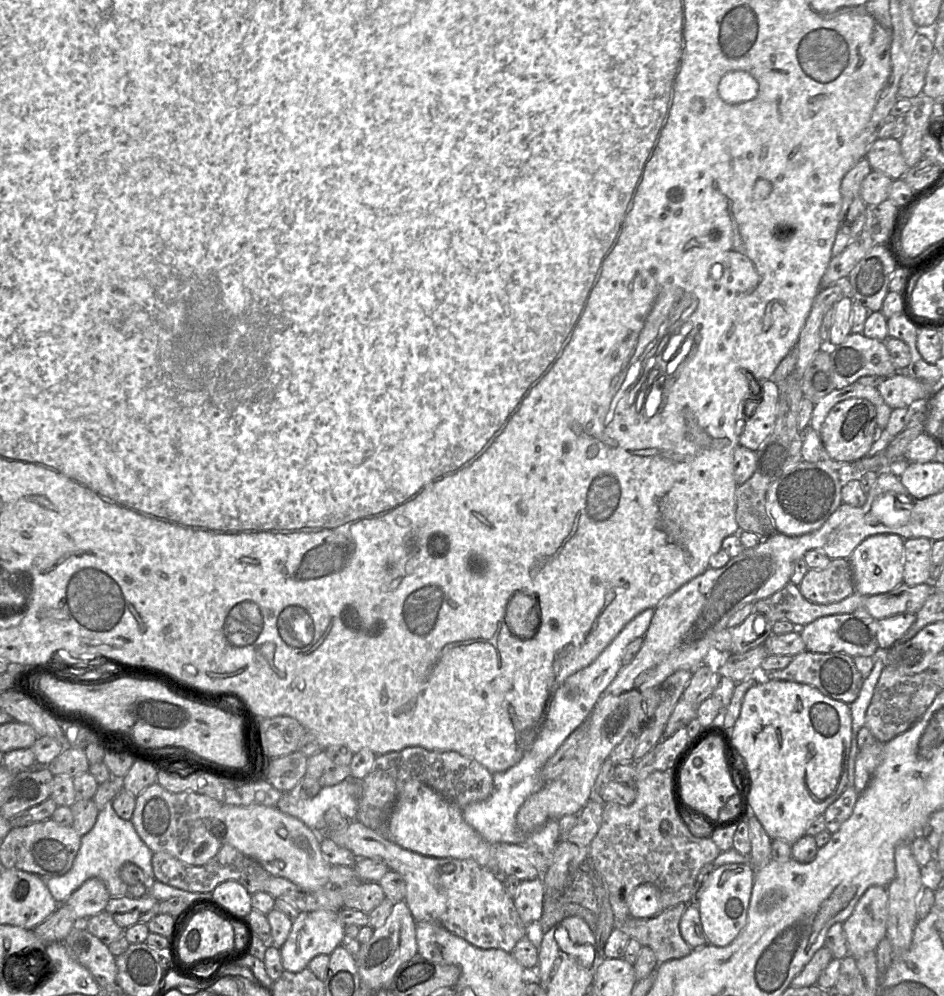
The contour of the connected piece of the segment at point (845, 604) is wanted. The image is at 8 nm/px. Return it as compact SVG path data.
M790 582L770 597L756 601L754 612L764 614L772 622L787 620L796 628L802 628L824 616L851 614L862 609L863 599L864 596L854 592L837 603L815 604L805 599L799 587Z

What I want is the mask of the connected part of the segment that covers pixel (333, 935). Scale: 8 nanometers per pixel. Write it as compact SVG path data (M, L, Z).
M316 910L300 912L297 918L293 920L286 942L280 948L284 971L300 972L307 968L309 962L317 955L331 955L338 946L341 946L342 939L345 936L344 926L338 916L338 911Z

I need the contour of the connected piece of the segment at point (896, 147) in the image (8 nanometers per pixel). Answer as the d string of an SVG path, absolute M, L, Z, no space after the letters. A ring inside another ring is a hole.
M877 139L868 149L866 157L872 171L880 171L891 179L901 179L908 166L901 152L900 140Z

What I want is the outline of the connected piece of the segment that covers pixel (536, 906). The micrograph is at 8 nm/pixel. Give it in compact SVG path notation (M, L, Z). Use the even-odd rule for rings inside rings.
M539 878L521 882L518 893L514 897L514 905L526 926L540 919L543 902L544 885Z

